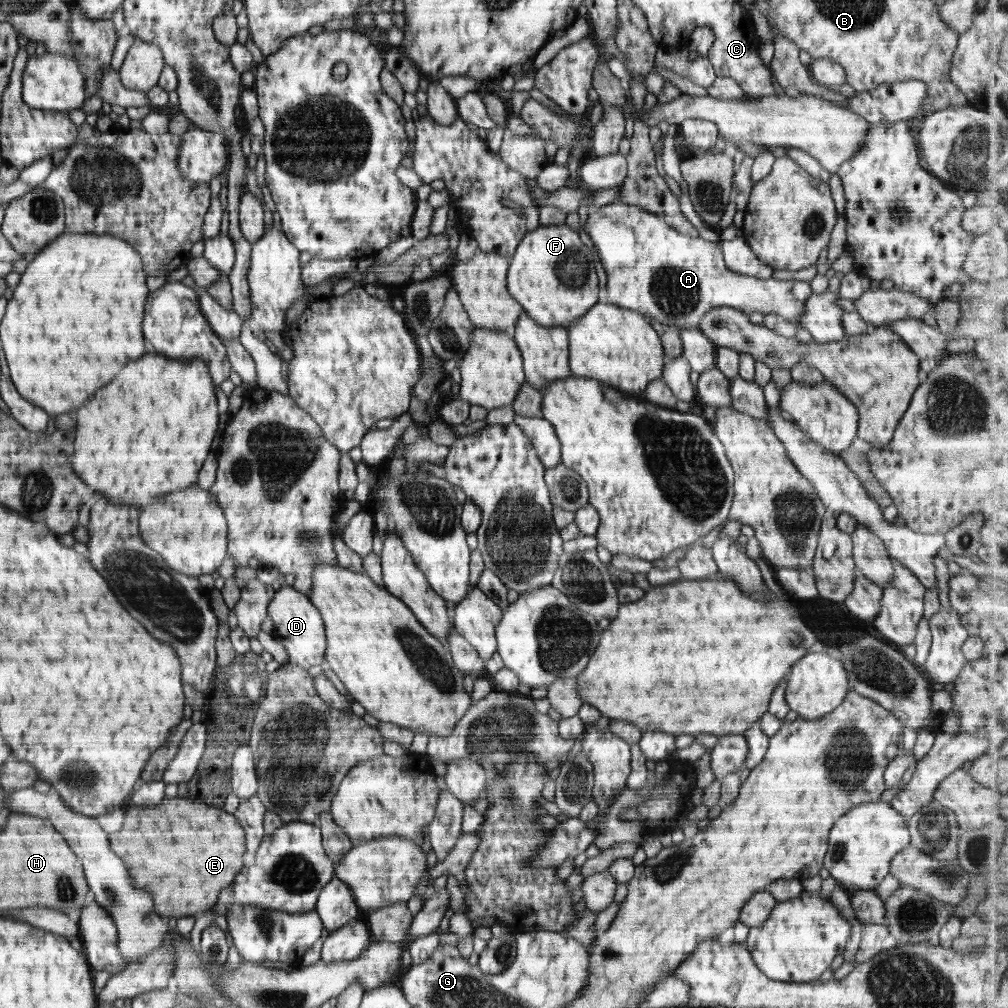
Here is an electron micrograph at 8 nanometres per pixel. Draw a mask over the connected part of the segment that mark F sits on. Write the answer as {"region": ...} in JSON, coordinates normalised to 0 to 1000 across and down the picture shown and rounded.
{"region":[[[563,220],[535,223],[532,228],[518,235],[503,271],[503,288],[510,298],[518,304],[519,309],[534,322],[542,325],[563,325],[571,317],[577,315],[591,300],[593,300],[593,274],[591,274],[591,258],[589,250],[577,241],[575,233],[563,224]]]}

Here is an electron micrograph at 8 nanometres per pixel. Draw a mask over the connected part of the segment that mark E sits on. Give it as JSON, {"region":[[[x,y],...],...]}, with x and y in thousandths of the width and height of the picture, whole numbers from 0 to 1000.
{"region":[[[177,790],[161,793],[161,798],[153,800],[153,823],[147,800],[131,802],[124,810],[123,819],[111,829],[113,845],[129,857],[137,881],[153,885],[153,901],[157,907],[165,907],[165,913],[206,903],[214,897],[218,883],[228,879],[240,863],[243,825],[234,808],[226,808],[222,802]]]}

